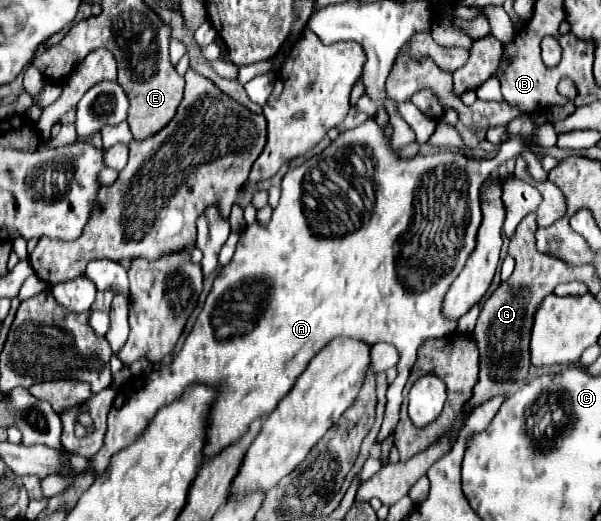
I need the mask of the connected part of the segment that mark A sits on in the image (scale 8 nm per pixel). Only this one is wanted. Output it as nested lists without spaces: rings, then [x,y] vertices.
[[[367,119],[365,123],[373,123],[373,129],[361,129],[359,145],[371,149],[371,161],[375,167],[373,181],[379,185],[375,187],[373,195],[379,199],[375,199],[375,203],[365,203],[367,207],[363,211],[363,219],[359,213],[355,213],[357,217],[353,223],[343,199],[305,199],[307,195],[303,183],[315,161],[305,161],[301,167],[289,169],[281,181],[281,196],[273,210],[271,223],[261,225],[255,221],[241,233],[231,263],[225,265],[215,277],[213,289],[207,295],[207,301],[181,351],[167,367],[151,371],[143,377],[131,377],[123,383],[123,387],[119,387],[113,409],[109,411],[109,429],[103,451],[91,459],[97,473],[107,467],[113,453],[127,447],[143,433],[143,427],[147,427],[151,415],[155,415],[155,409],[173,403],[185,391],[185,387],[193,383],[213,385],[219,389],[217,401],[209,415],[209,437],[203,451],[205,457],[217,455],[223,447],[227,447],[227,443],[239,439],[255,419],[269,415],[291,391],[295,379],[307,369],[309,361],[333,337],[341,335],[357,337],[371,345],[377,339],[399,349],[399,375],[387,391],[387,409],[377,443],[383,443],[395,431],[403,401],[401,393],[417,359],[417,349],[425,339],[447,337],[457,329],[457,321],[443,315],[441,303],[475,247],[475,235],[481,223],[479,187],[493,171],[499,169],[503,161],[499,155],[493,159],[469,159],[457,151],[401,159],[391,147],[391,141],[383,129],[373,119]]]

